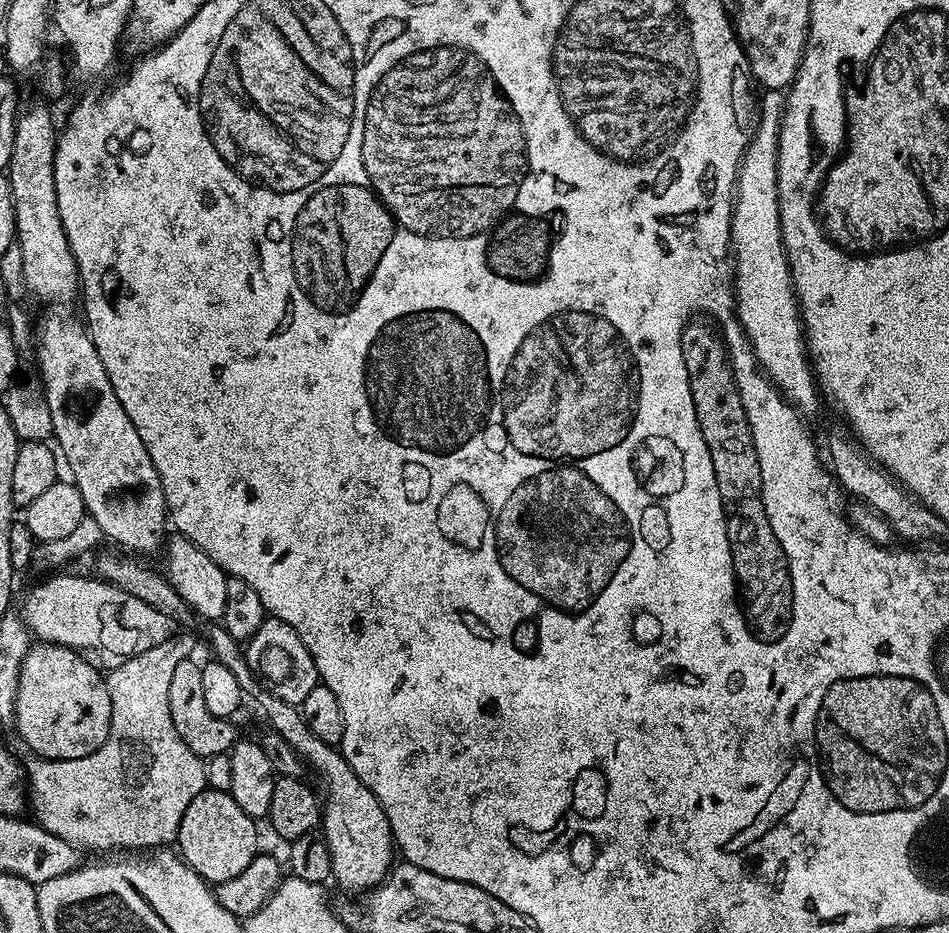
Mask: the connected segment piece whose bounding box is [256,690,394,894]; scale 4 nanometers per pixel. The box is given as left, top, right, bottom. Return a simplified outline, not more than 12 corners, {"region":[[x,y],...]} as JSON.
{"region":[[261,690],[267,727],[322,791],[334,884],[367,893],[394,867],[392,827],[337,745]]}

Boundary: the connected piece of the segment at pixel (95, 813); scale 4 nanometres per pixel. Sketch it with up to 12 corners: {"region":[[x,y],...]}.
{"region":[[188,630],[107,673],[92,756],[32,758],[35,823],[76,848],[160,850],[206,787],[170,678]]}

